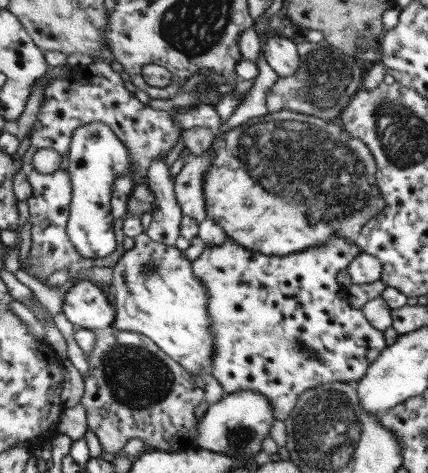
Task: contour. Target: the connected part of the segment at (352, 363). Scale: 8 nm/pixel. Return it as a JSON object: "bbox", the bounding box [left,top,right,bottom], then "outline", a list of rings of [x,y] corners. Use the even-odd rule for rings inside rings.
{"bbox":[193,236,388,422],"outline":[[[334,236],[328,245],[315,247],[306,250],[304,253],[290,254],[289,256],[267,256],[259,251],[249,249],[243,244],[235,242],[232,238],[219,246],[207,246],[202,254],[193,262],[194,275],[200,277],[210,293],[210,302],[208,302],[208,311],[212,317],[212,331],[216,333],[214,340],[214,354],[212,354],[211,373],[220,381],[227,394],[240,391],[252,391],[265,396],[272,401],[274,415],[281,422],[288,421],[290,414],[299,406],[299,399],[304,397],[309,391],[320,389],[330,382],[357,382],[364,377],[367,369],[370,369],[372,363],[388,348],[388,340],[385,333],[381,332],[367,319],[367,315],[350,302],[348,289],[338,282],[338,274],[342,270],[348,270],[348,267],[361,254],[360,248],[352,245],[345,238]]]}

